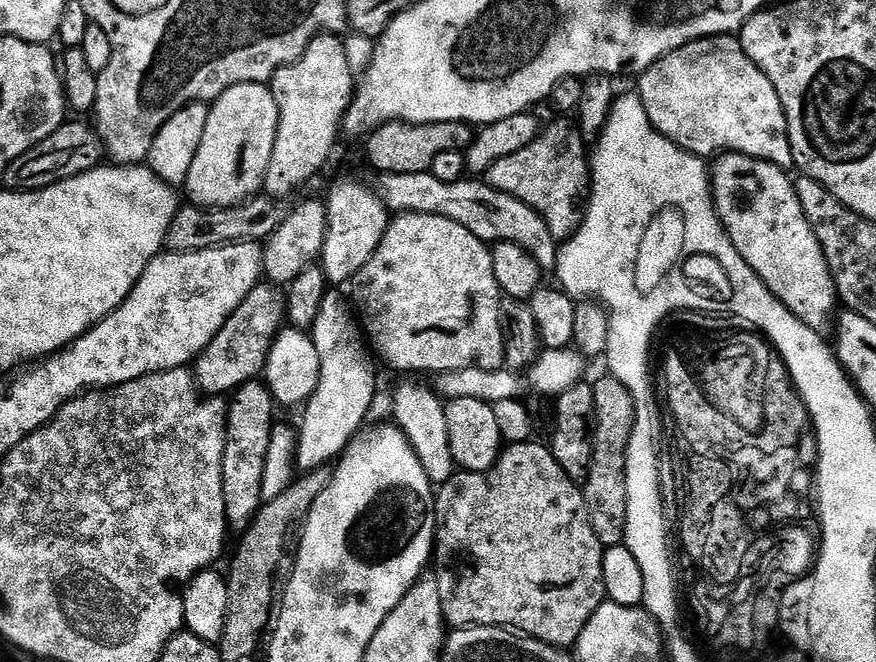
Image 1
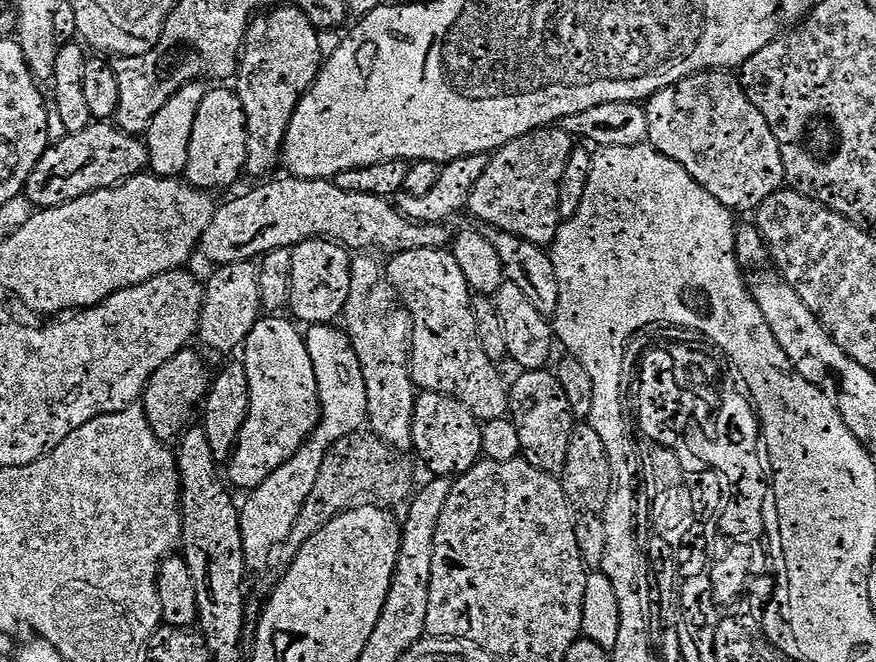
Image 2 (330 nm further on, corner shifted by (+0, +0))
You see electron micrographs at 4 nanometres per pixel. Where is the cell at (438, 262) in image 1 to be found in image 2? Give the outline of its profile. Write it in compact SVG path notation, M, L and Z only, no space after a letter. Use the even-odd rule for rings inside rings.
M419 248L397 252L389 260L392 261L386 266L388 280L396 288L400 303L407 308L418 329L418 370L412 373L416 388L425 392L441 392L444 396L460 400L481 422L505 419L510 412L510 388L506 382L504 385L499 370L492 365L492 360L480 341L480 328L476 325L476 312L472 309L474 292L453 253L444 248Z

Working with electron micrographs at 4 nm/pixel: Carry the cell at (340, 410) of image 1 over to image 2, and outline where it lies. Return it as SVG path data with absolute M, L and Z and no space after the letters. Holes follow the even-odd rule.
M318 324L309 327L306 332L310 358L314 362L314 370L318 378L318 390L320 391L320 407L322 420L325 425L332 424L332 438L337 441L346 438L352 432L361 431L368 420L367 388L361 379L360 363L356 359L355 350L352 348L351 338L346 331L332 324Z

